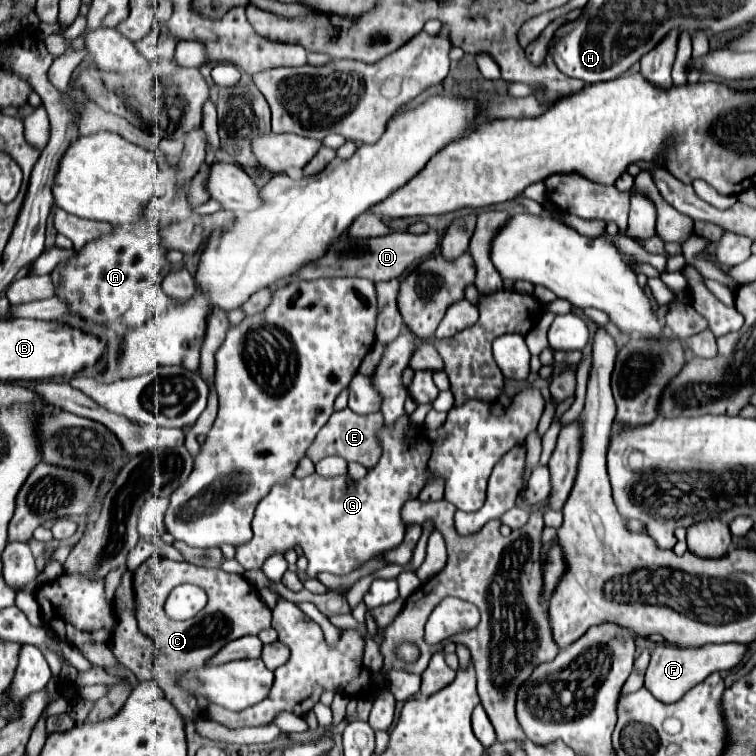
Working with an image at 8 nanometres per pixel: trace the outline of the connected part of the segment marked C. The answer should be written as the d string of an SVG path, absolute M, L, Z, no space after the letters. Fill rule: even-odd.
M151 555L133 573L133 589L137 597L137 621L139 631L151 637L157 645L157 659L171 671L185 673L201 667L223 645L243 635L257 635L271 627L271 609L261 603L257 591L243 575L225 573L223 569L197 569L185 561L171 561L161 555ZM193 583L207 593L207 605L187 621L173 621L165 613L165 601L169 593L181 585Z

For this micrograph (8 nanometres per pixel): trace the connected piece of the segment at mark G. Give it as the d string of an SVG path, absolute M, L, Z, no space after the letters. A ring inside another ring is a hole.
M523 389L519 395L513 397L511 405L505 407L501 415L493 415L491 411L493 401L479 401L479 399L467 399L463 405L453 407L448 412L447 420L432 439L423 428L409 419L409 415L397 419L393 425L383 425L377 433L377 441L381 445L381 459L379 463L367 471L367 475L359 481L351 479L347 473L339 477L321 477L317 473L305 477L305 479L291 479L289 485L275 485L269 495L257 505L255 519L253 519L253 539L241 547L237 547L237 561L245 569L261 569L267 557L281 553L285 555L289 549L301 547L309 561L309 577L315 577L319 571L327 571L333 575L347 575L357 565L367 563L369 559L383 555L385 551L397 547L403 541L405 535L405 523L401 519L401 509L405 501L415 499L421 489L433 481L443 479L445 481L445 499L453 503L459 511L477 511L485 503L485 489L487 479L495 467L495 463L511 449L517 441L525 441L525 437L531 433L531 429L537 429L537 423L541 419L545 401L539 389Z

